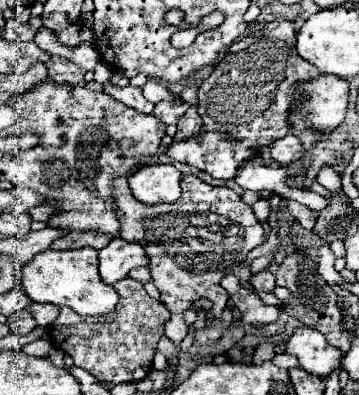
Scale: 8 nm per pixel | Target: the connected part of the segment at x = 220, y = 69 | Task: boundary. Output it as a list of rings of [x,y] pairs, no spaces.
[[[278,19],[266,23],[260,31],[254,31],[240,41],[232,43],[226,57],[214,67],[210,77],[198,87],[198,113],[202,117],[202,133],[198,137],[186,141],[174,141],[166,155],[174,161],[198,167],[206,171],[214,179],[234,179],[240,165],[254,155],[258,155],[260,147],[268,147],[274,139],[282,139],[288,135],[288,107],[292,103],[294,83],[300,79],[316,79],[320,71],[304,61],[296,51],[296,29],[288,19]]]

